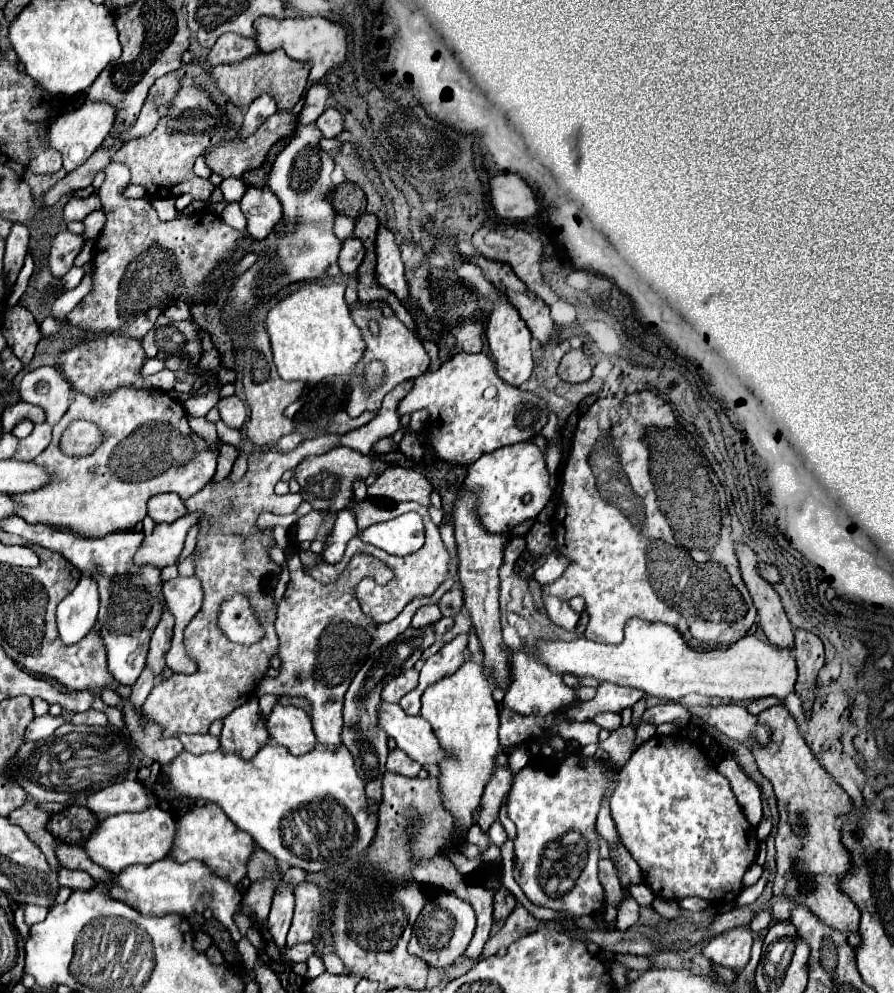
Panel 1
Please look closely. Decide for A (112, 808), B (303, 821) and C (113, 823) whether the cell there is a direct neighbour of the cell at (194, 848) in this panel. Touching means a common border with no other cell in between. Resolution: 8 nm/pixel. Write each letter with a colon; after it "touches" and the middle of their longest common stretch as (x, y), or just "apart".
A: apart
B: touches (233, 821)
C: touches (174, 836)

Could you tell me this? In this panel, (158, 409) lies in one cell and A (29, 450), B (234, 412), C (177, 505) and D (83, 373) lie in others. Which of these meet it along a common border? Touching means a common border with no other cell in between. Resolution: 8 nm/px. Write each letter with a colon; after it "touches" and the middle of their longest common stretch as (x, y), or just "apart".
A: touches (47, 445)
B: apart
C: touches (163, 492)
D: touches (119, 389)

